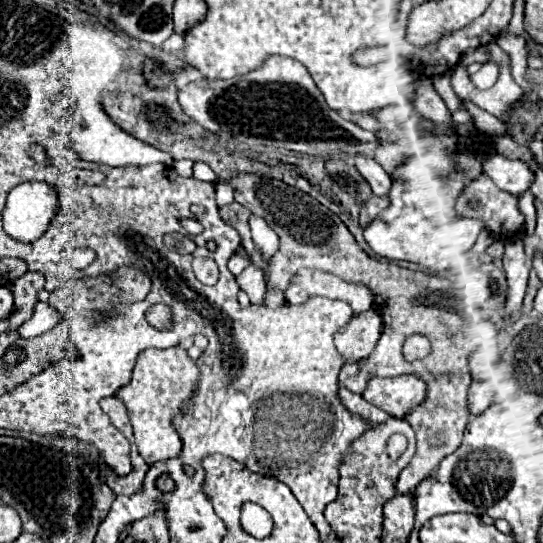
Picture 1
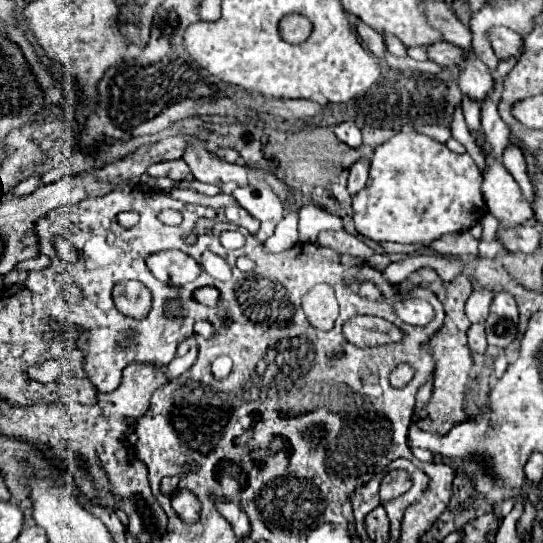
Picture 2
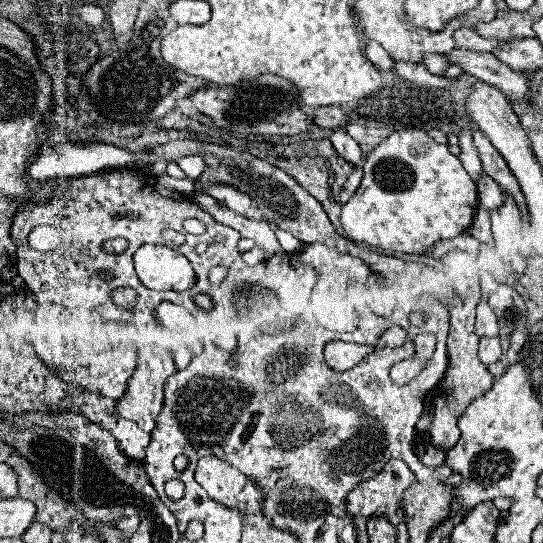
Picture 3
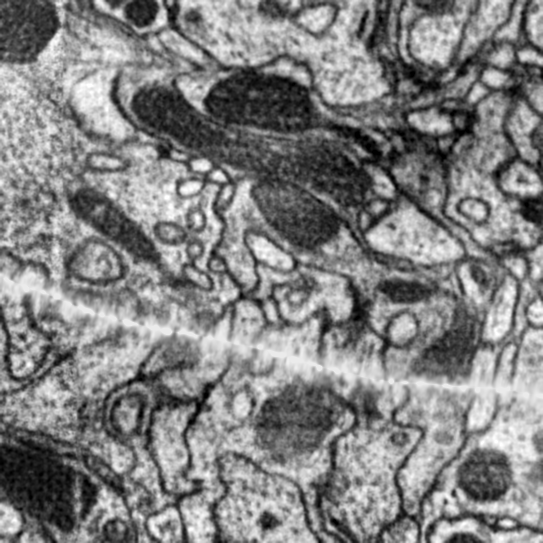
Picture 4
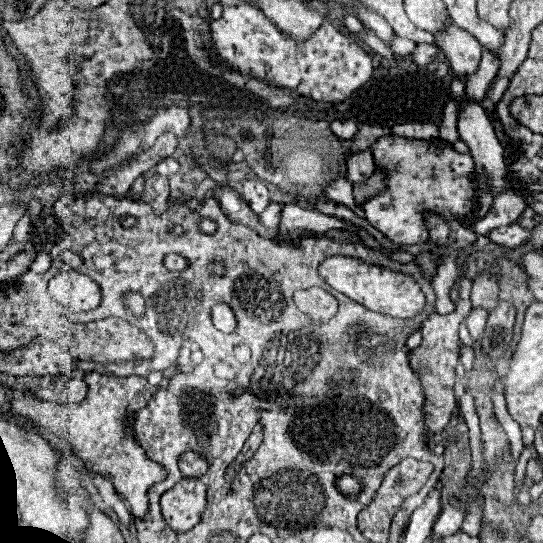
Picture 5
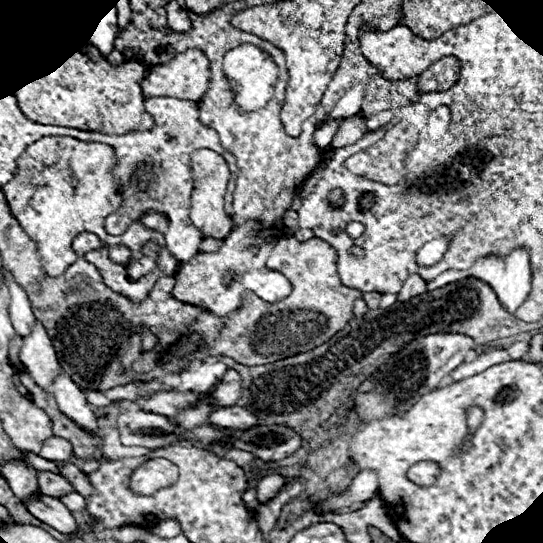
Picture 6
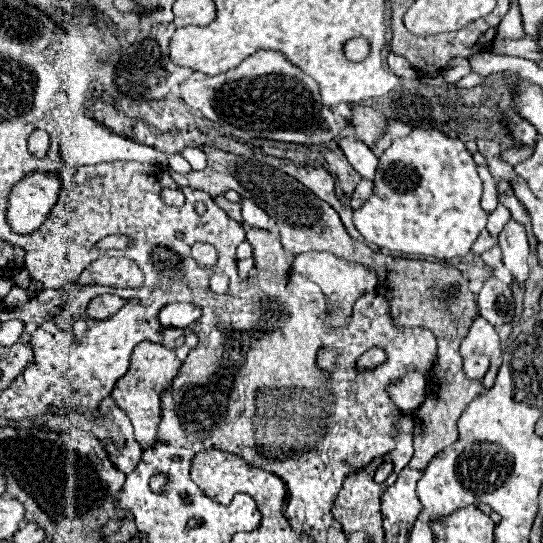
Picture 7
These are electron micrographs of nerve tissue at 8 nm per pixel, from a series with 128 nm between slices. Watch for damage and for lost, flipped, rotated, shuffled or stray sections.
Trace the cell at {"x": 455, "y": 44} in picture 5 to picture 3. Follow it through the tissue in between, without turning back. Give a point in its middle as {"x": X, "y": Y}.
{"x": 487, "y": 106}

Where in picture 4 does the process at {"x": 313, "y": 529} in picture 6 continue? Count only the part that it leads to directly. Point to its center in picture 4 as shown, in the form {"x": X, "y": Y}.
{"x": 430, "y": 43}

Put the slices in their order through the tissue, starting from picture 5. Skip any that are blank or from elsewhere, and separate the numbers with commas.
5, 2, 3, 7, 1, 4, 6

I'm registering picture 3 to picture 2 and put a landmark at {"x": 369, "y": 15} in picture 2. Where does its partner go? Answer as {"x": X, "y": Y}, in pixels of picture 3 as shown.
{"x": 362, "y": 16}

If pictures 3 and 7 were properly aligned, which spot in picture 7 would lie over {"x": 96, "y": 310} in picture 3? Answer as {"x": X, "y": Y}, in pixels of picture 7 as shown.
{"x": 103, "y": 307}

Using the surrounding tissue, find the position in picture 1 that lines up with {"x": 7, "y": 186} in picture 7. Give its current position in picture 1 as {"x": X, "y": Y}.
{"x": 9, "y": 193}

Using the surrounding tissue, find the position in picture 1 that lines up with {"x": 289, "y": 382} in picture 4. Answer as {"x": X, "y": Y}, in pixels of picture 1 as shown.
{"x": 284, "y": 389}

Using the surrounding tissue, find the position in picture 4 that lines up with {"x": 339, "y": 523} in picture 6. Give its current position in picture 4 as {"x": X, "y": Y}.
{"x": 411, "y": 55}

